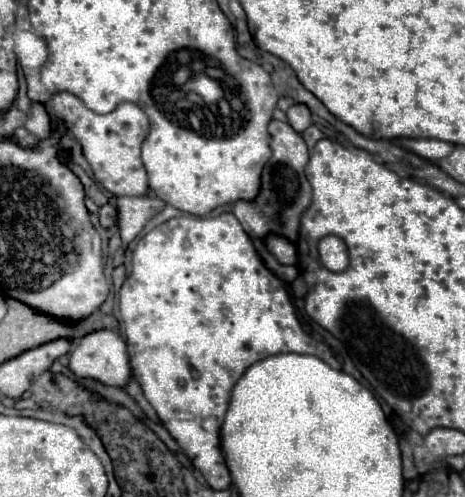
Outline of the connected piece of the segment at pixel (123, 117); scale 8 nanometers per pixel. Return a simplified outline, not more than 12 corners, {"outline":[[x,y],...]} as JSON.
{"outline":[[51,96],[79,138],[95,180],[113,196],[149,190],[141,142],[149,120],[121,102],[95,114]]}

